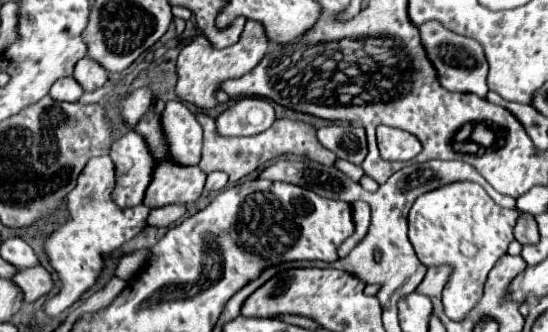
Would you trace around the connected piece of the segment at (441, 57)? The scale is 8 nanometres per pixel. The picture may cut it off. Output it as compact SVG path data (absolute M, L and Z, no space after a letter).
M426 21L420 27L420 35L422 35L422 43L426 43L430 61L438 67L438 79L442 81L442 87L446 87L448 91L474 93L478 97L486 97L486 93L488 93L488 85L486 85L488 61L486 61L482 45L478 41L446 29L440 21Z

